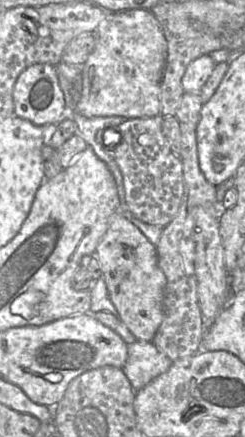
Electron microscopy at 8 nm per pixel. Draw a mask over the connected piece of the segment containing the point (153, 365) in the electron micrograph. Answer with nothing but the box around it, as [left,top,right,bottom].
[123,341,173,391]

